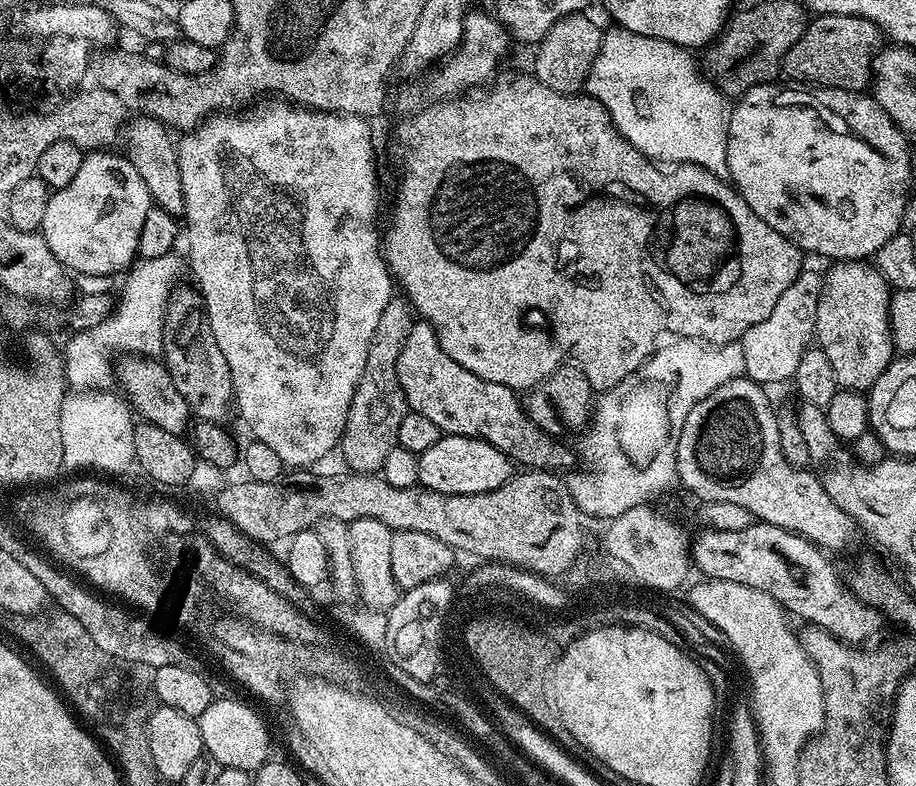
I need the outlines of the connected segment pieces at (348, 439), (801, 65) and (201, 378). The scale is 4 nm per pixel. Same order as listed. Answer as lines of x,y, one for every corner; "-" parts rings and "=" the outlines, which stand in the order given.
404,298
391,300
386,310
382,310
382,318
378,318
378,330
372,335
370,350
366,354
364,375
354,390
344,434
338,445
338,452
344,455
353,473
376,474
383,469
386,454
396,444
398,426
402,426
402,418
410,411
396,377
396,367
398,354
402,354
402,346
406,346
406,334
410,334
413,323
414,309
=
820,14
807,25
805,32
784,58
783,75
804,86
841,88
847,92
863,93
873,83
876,57
882,51
879,25
862,16
=
180,286
173,291
166,306
164,315
164,351
162,363
167,368
178,394
188,404
188,411
197,421
209,420
214,424
227,421
228,411
234,408
232,395
232,379
230,378
230,366
226,366
226,358
218,342
214,342
214,334
208,325
208,317
204,311
204,301
200,294
191,287

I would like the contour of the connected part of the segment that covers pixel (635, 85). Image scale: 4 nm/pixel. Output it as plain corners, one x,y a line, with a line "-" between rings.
612,26
612,29
603,33
601,48
597,52
597,56
593,60
593,64
589,68
586,92
587,95
593,96
594,99
601,104
602,107
610,114
612,125
623,134
634,147
649,160
653,162
667,162
669,165
674,164
697,164
703,168
709,168
711,172
724,174
728,171
728,159
726,158
726,150
728,149
728,118
730,115
730,104
724,93
716,88
712,81
706,78
703,71
696,72
696,68
692,64
664,64
664,48
665,41
656,40
653,36
643,36
642,34
634,34
630,30
619,26

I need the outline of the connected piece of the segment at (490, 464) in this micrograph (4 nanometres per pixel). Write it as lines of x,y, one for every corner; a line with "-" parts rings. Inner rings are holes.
441,435
430,450
419,453
418,484
442,494
482,494
502,486
514,474
513,461
490,442
469,436

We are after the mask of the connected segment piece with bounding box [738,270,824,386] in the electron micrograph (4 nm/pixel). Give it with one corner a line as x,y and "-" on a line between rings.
801,271
800,276
794,278
794,282
790,282
790,286
786,286
782,298
778,298
778,303
774,305
774,310
770,310
770,314
766,314
766,318
762,318
762,322
747,328
738,341
742,346
742,358
744,359
743,375
758,385
769,386
768,384
780,384
783,380
791,381
798,370
798,362
802,362
802,354
813,343
816,335
818,302
824,289
824,281
821,273
808,271

